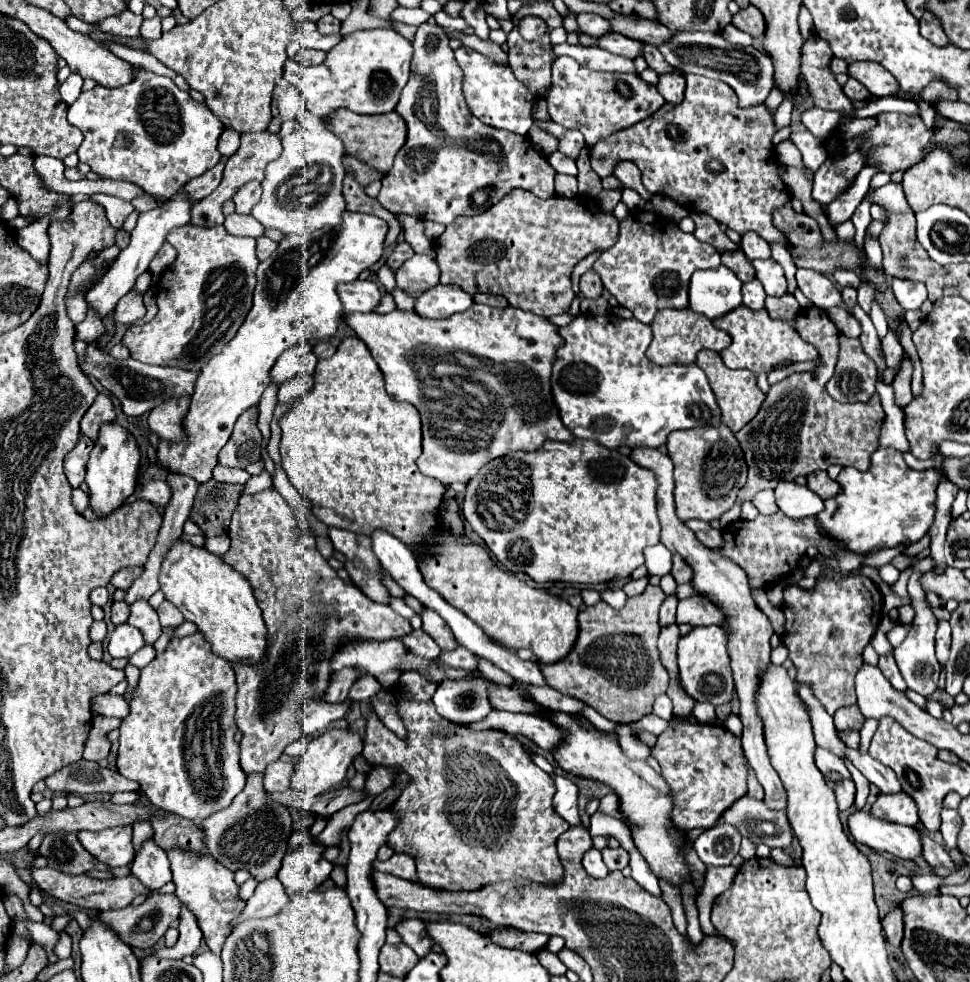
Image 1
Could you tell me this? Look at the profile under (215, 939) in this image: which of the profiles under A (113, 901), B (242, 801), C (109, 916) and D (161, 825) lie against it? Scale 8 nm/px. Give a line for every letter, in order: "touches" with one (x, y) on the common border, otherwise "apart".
A: apart
B: touches (219, 861)
C: touches (178, 898)
D: touches (186, 848)

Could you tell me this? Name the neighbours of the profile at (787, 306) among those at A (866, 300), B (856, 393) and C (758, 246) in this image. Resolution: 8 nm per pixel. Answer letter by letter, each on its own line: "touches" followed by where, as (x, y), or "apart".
A: apart
B: apart
C: apart

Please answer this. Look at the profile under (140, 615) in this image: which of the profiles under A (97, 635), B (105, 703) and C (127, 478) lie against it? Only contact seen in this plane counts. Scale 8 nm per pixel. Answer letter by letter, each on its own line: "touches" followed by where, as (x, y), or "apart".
A: apart
B: apart
C: apart

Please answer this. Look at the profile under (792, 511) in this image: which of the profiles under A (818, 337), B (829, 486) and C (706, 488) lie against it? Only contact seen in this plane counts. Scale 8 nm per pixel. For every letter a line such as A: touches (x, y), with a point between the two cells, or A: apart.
A: touches (783, 481)
B: touches (815, 492)
C: apart

